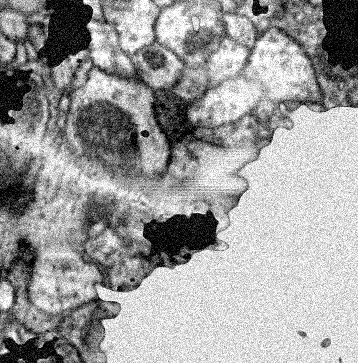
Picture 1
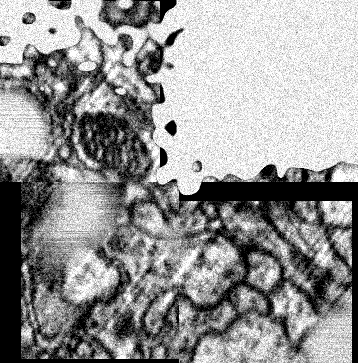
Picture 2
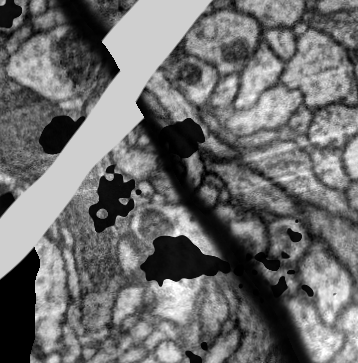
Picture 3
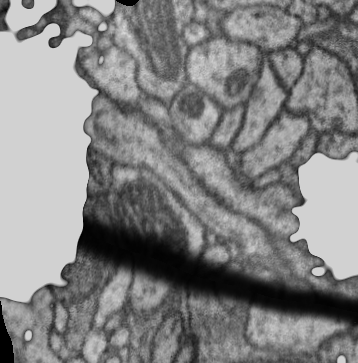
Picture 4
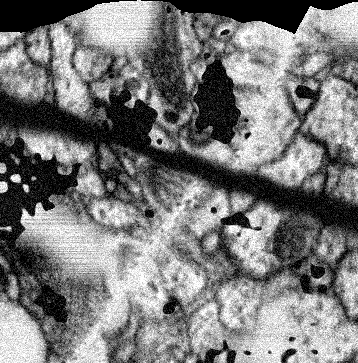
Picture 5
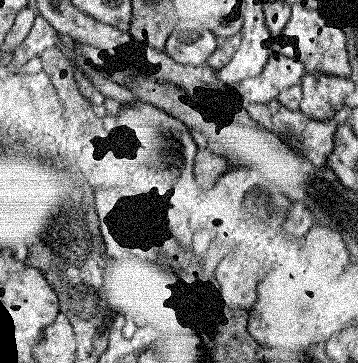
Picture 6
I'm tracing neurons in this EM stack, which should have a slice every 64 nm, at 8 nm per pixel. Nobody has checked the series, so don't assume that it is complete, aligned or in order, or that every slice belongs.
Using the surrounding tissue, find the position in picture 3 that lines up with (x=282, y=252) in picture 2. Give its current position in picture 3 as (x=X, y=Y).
(x=303, y=218)

